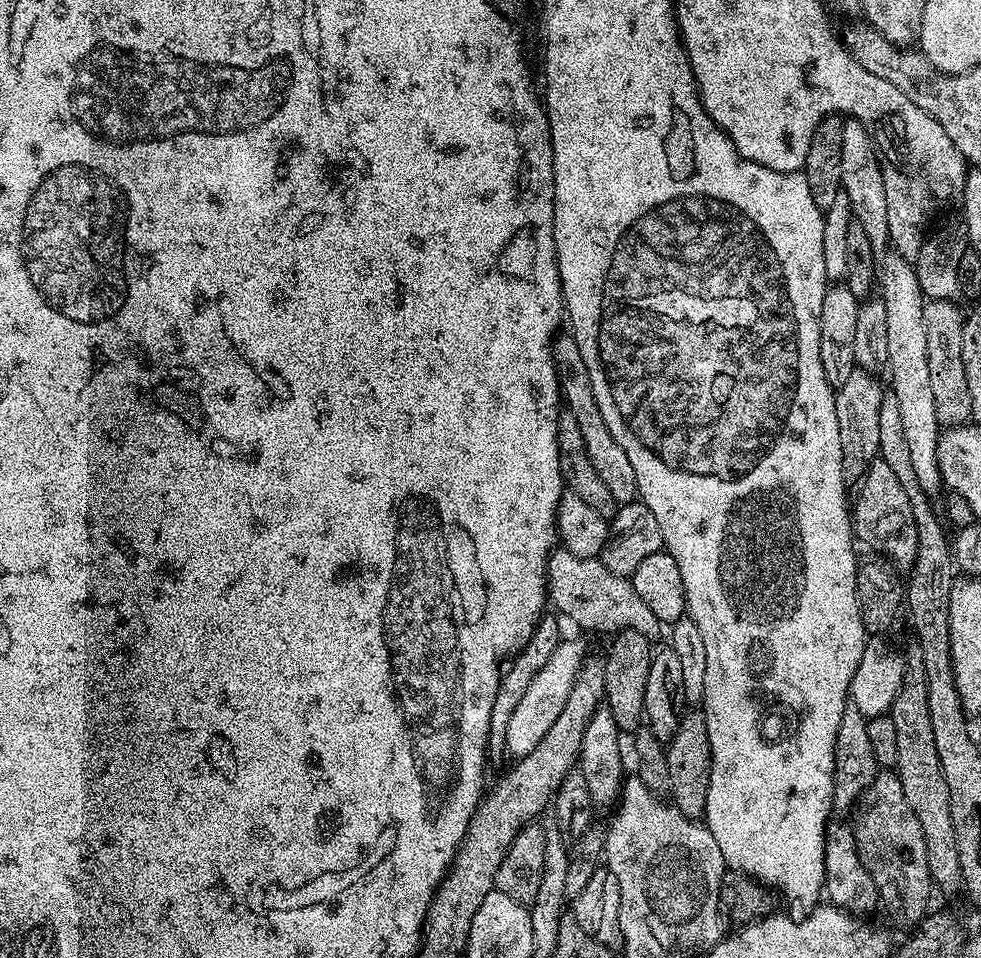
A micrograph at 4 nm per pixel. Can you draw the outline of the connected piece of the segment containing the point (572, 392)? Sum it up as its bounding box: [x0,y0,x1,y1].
[552,334,638,505]

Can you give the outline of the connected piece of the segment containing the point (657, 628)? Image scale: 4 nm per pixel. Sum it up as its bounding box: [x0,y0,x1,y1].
[548,546,662,638]

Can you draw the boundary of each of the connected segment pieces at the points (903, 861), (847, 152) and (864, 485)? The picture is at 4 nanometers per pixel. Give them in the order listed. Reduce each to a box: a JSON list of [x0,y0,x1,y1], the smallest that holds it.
[[851,770,932,921],[840,118,889,249],[850,459,918,570]]

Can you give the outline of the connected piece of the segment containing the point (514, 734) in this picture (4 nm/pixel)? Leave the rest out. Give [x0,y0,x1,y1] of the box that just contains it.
[506,639,590,758]

